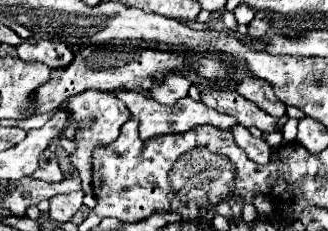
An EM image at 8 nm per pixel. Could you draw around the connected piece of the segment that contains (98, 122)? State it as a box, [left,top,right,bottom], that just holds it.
[65,92,129,194]

